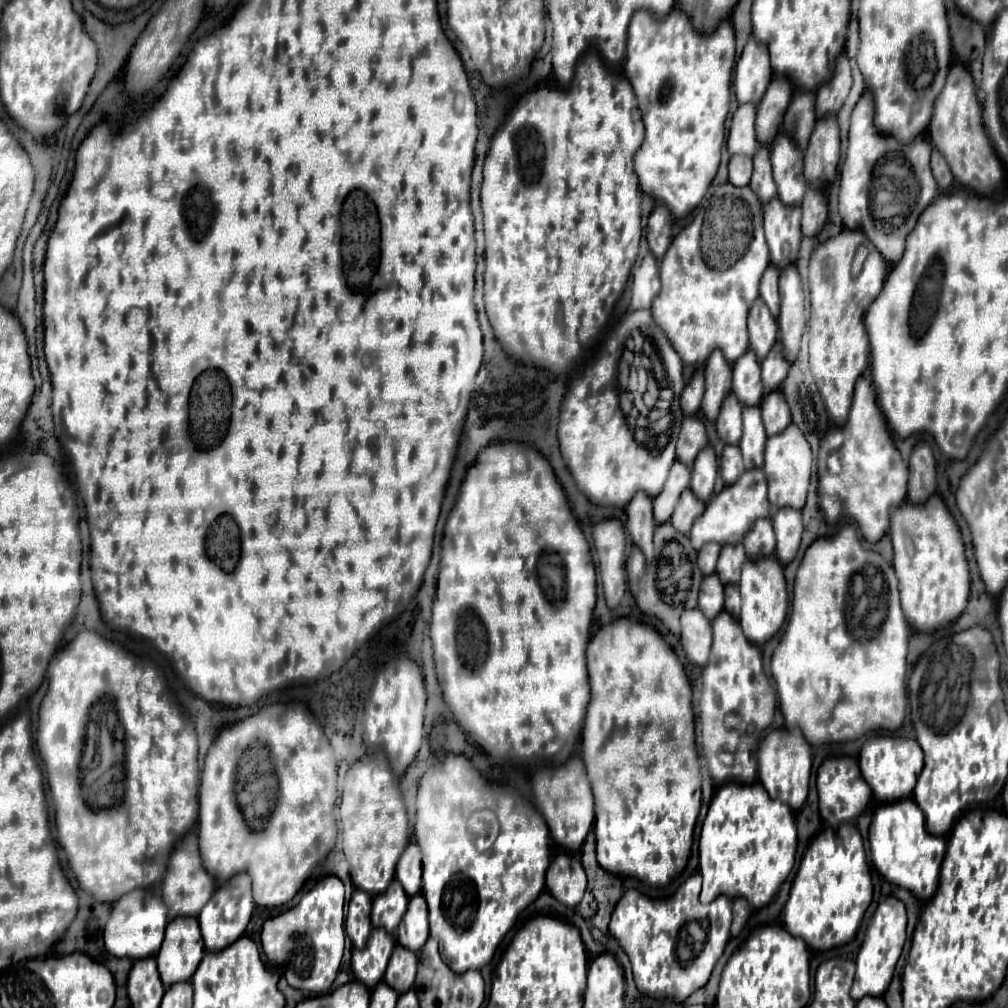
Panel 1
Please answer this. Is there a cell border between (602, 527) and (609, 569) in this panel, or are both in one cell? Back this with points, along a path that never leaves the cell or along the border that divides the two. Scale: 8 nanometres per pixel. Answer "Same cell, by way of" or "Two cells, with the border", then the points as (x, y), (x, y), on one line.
Same cell, by way of (616, 550)

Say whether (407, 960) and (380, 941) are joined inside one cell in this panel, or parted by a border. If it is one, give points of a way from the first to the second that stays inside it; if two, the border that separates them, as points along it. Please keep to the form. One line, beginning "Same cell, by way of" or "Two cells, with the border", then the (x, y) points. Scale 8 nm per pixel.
Two cells, with the border (383, 981), (386, 968), (388, 967), (388, 962), (390, 961), (392, 952), (394, 951), (394, 948), (396, 947), (397, 943)

